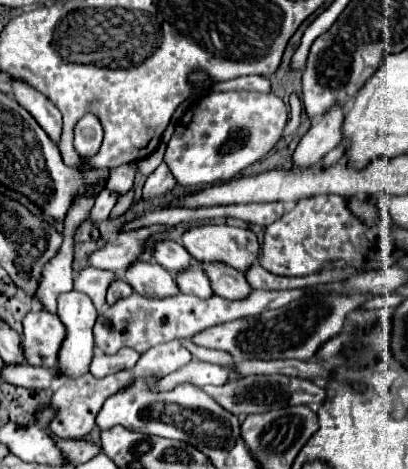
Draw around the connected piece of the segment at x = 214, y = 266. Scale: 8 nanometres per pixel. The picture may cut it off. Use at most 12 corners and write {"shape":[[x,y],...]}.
{"shape":[[195,259],[219,297],[239,299],[251,293],[245,275],[219,261]]}

